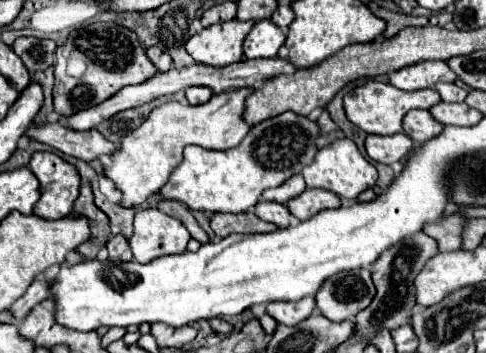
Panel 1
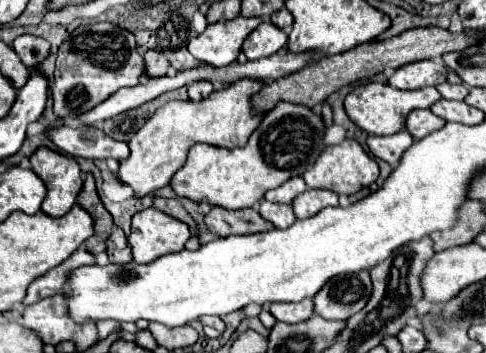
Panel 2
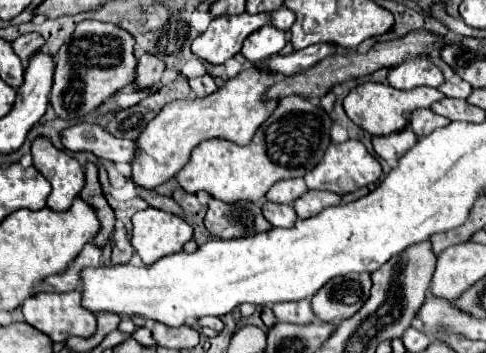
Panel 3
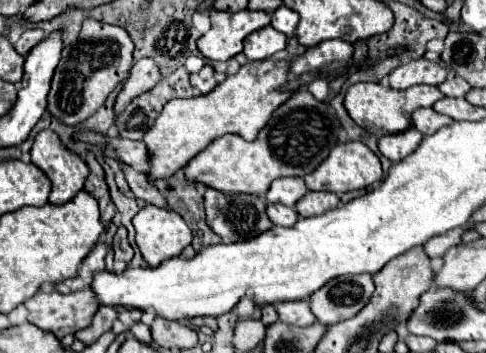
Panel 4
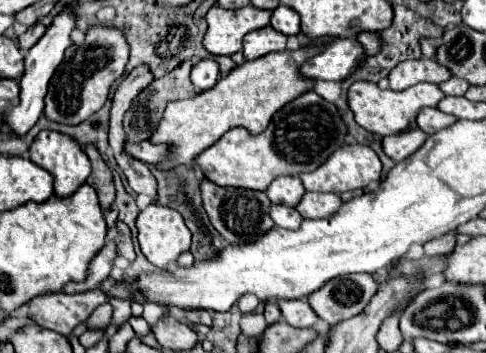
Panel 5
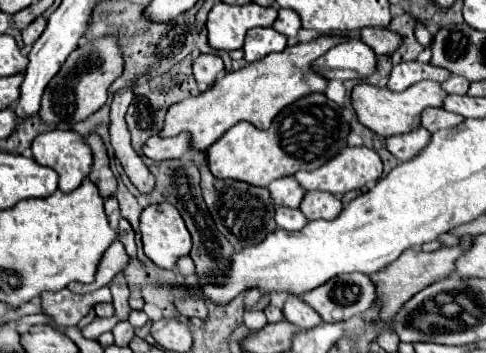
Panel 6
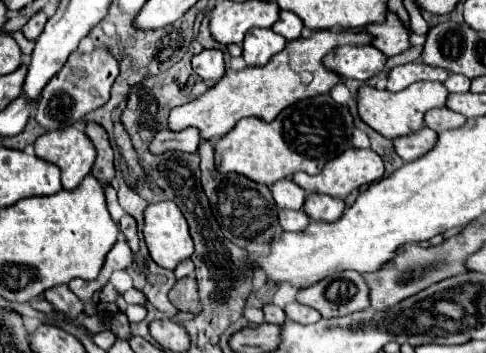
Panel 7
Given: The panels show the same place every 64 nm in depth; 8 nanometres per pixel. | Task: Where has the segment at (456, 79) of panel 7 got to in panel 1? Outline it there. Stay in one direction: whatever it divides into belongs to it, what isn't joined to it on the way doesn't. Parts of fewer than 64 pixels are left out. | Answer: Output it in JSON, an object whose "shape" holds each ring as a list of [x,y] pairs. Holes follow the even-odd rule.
{"shape":[[[446,82],[436,84],[436,90],[444,102],[464,102],[464,98],[468,94],[464,88],[460,88],[456,84],[446,84]]]}

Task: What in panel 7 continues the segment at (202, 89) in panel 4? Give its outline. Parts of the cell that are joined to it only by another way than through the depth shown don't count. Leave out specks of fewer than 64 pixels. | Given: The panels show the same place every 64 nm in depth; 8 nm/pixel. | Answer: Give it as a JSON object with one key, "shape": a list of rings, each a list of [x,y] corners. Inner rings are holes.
{"shape":[[[202,50],[192,56],[194,70],[208,82],[218,82],[224,76],[224,58],[222,50]]]}

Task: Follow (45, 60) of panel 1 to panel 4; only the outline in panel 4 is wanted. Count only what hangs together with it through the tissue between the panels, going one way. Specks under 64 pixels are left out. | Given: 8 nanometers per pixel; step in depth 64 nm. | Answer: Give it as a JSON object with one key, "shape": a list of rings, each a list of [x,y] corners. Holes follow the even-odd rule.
{"shape":[[[32,28],[32,30],[26,30],[22,36],[20,36],[20,40],[14,44],[14,48],[22,54],[22,56],[26,56],[40,40],[44,40],[46,38],[46,34],[44,34],[44,30],[42,28]]]}

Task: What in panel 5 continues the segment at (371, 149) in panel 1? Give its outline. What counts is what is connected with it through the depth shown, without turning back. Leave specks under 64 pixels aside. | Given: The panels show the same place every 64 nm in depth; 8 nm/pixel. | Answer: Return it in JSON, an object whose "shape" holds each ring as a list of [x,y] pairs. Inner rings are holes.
{"shape":[[[414,128],[410,132],[402,132],[402,134],[394,134],[394,136],[386,136],[382,140],[382,148],[384,152],[394,160],[394,162],[402,162],[404,158],[412,156],[424,142],[426,142],[428,134],[420,128]]]}

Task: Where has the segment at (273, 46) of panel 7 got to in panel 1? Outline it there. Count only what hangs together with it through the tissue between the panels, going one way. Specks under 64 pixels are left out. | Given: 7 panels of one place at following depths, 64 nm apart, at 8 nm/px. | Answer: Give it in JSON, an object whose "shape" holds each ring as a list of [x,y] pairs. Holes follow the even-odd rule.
{"shape":[[[260,20],[254,24],[252,32],[244,40],[246,58],[274,58],[284,44],[284,32],[270,20]]]}

